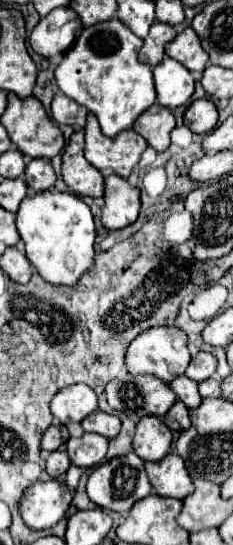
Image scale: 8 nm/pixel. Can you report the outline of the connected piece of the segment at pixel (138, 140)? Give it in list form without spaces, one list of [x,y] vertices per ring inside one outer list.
[[[88,113],[84,131],[86,131],[84,155],[88,163],[92,163],[100,171],[110,171],[124,179],[132,173],[134,165],[140,161],[142,151],[148,147],[146,141],[138,133],[134,133],[134,129],[126,129],[118,133],[118,137],[106,137],[100,131],[94,113]]]

